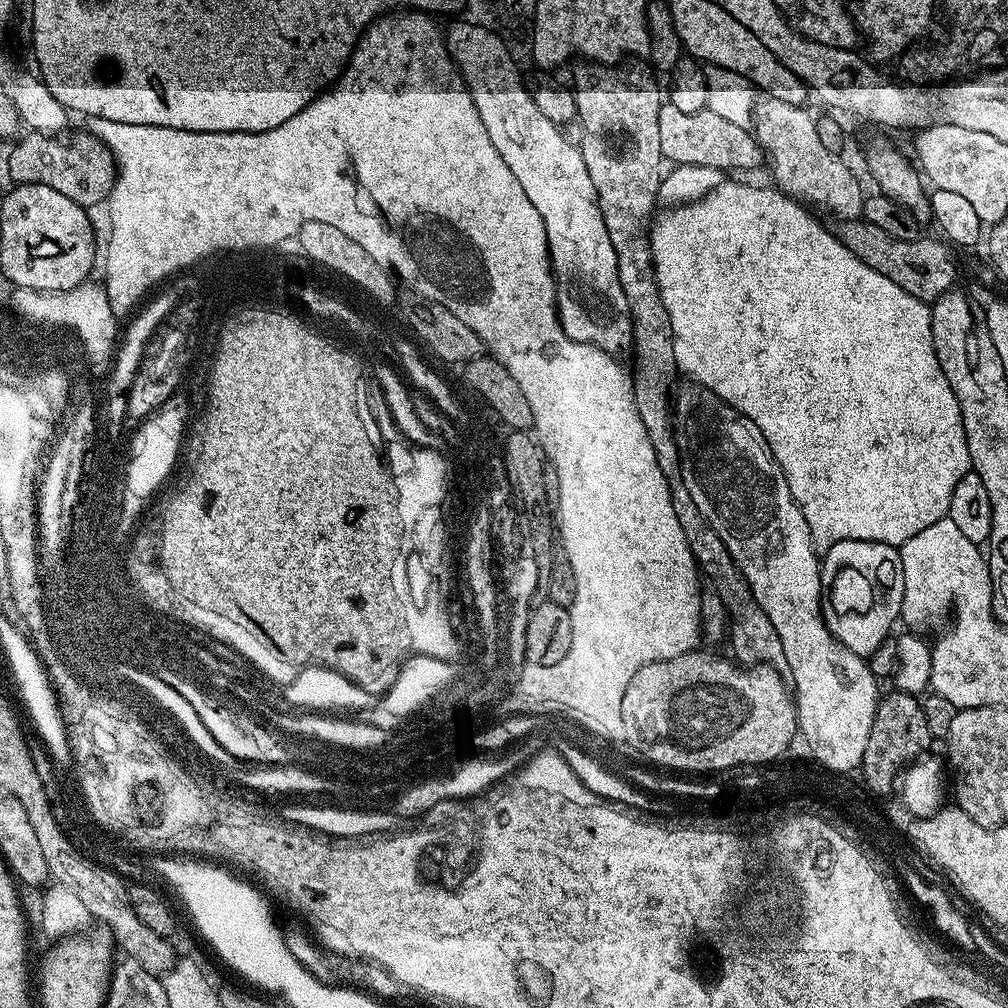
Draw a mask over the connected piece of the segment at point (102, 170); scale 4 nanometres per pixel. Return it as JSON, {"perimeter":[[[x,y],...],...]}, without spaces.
{"perimeter":[[[84,130],[69,144],[63,144],[60,140],[55,135],[45,136],[33,131],[21,135],[11,145],[12,153],[8,156],[11,183],[50,186],[50,190],[66,194],[70,202],[78,202],[86,210],[92,210],[95,204],[103,205],[116,181],[116,160],[112,152],[100,139]]]}

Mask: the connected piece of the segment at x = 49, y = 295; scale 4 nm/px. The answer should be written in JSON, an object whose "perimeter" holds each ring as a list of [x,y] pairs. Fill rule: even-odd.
{"perimeter":[[[88,280],[83,285],[62,292],[38,292],[31,291],[29,288],[15,289],[14,292],[20,310],[24,310],[26,314],[43,321],[64,322],[64,324],[70,324],[76,330],[80,330],[80,334],[86,338],[86,344],[88,344],[88,350],[90,350],[92,358],[96,360],[94,364],[98,368],[108,370],[116,352],[118,344],[116,334],[120,322],[113,312],[113,307],[110,306],[109,296],[106,294],[103,285],[93,282]]]}

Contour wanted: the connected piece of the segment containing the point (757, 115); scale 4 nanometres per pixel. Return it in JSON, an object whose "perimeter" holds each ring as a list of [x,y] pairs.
{"perimeter":[[[764,94],[759,97],[755,101],[754,105],[754,125],[752,128],[753,135],[756,137],[756,140],[759,142],[760,147],[765,151],[765,153],[769,156],[770,164],[772,160],[772,174],[774,176],[773,183],[775,187],[780,189],[782,193],[786,196],[790,197],[791,199],[808,203],[809,205],[816,204],[818,206],[822,206],[828,210],[831,210],[832,213],[836,214],[839,219],[859,219],[863,215],[863,208],[864,208],[864,197],[865,191],[862,190],[862,186],[854,174],[853,170],[843,161],[844,158],[840,156],[835,156],[827,150],[826,146],[823,145],[821,140],[819,140],[818,135],[818,128],[816,126],[816,116],[813,113],[808,113],[809,109],[804,106],[792,106],[790,102],[784,102],[779,100],[778,98],[774,98],[773,96]]]}

